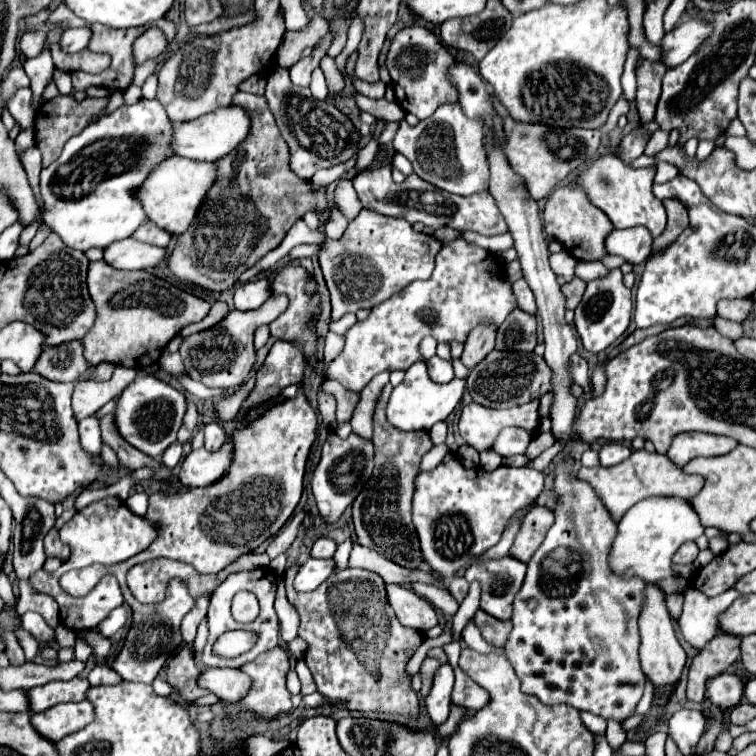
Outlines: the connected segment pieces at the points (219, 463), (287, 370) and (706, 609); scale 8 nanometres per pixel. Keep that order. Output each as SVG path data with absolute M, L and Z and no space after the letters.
M231 442L223 444L217 452L207 450L191 450L179 470L179 482L183 486L209 486L215 484L219 478L225 476L225 470L229 470L231 464Z
M277 340L269 350L267 360L257 372L255 390L243 404L243 410L237 414L233 424L237 426L237 422L241 422L249 412L249 408L253 408L255 404L277 398L281 388L289 384L299 384L303 380L303 372L305 372L305 358L301 358L301 350L287 340Z
M687 586L683 612L679 616L679 632L693 646L703 648L713 636L719 634L719 614L739 596L737 590L727 590L719 596L705 596L697 588Z

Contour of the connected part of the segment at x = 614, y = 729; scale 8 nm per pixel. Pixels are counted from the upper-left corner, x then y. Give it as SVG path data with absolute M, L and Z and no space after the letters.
M609 722L609 728L607 728L607 742L609 742L609 746L615 750L625 740L627 740L627 732L621 726L617 726L617 722Z

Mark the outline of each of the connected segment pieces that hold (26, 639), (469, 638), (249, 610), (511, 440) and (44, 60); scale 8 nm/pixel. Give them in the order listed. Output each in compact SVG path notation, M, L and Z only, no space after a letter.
M17 628L17 630L15 630L15 634L17 634L19 644L21 644L23 652L25 652L26 661L35 662L35 656L39 654L40 649L40 645L37 640L35 640L31 634L27 634L23 628Z
M473 619L465 624L461 636L463 636L463 642L465 642L469 648L473 648L473 650L477 650L477 652L481 652L481 654L491 654L491 652L503 654L503 648L493 648L491 644L487 644L487 642L481 638L481 632L479 632L479 628L475 626Z
M237 592L233 598L233 606L231 606L233 618L241 624L249 624L257 618L259 614L259 604L257 598L251 592Z
M503 428L499 432L499 436L495 438L491 450L503 458L515 456L515 454L523 454L527 450L529 442L531 442L531 436L523 428Z
M41 52L37 58L29 58L23 64L29 80L31 80L31 90L33 90L33 102L31 108L37 110L41 100L43 100L43 92L47 88L47 84L53 80L53 60L49 56L49 52Z

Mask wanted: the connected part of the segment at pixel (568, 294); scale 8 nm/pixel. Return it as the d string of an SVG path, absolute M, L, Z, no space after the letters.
M573 278L569 284L565 284L561 288L561 292L565 294L565 308L569 308L569 310L577 308L577 304L581 302L581 298L585 294L585 286L587 286L587 282L583 282L581 278Z

